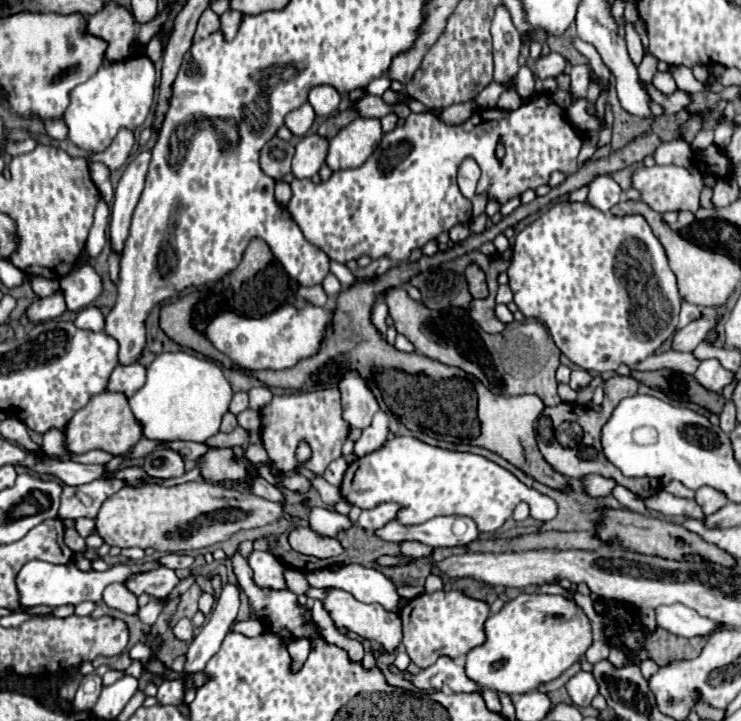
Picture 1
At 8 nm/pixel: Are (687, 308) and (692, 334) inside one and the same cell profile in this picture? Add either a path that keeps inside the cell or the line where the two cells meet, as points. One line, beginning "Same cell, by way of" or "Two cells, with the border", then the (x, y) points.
Two cells, with the border (677, 331), (703, 317), (702, 307)

